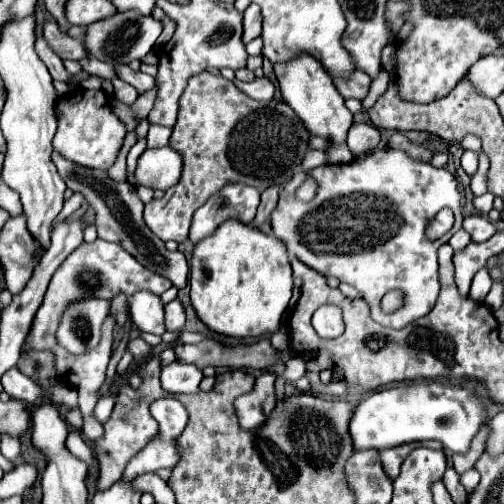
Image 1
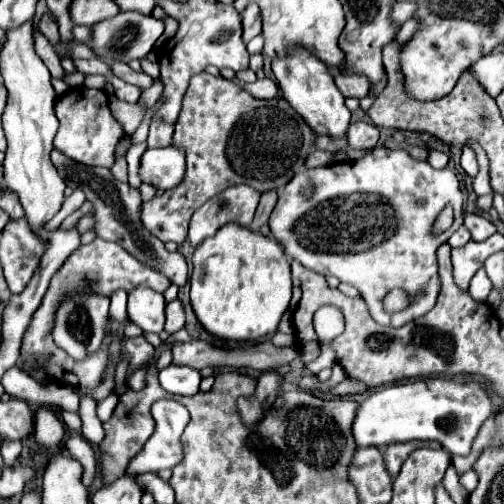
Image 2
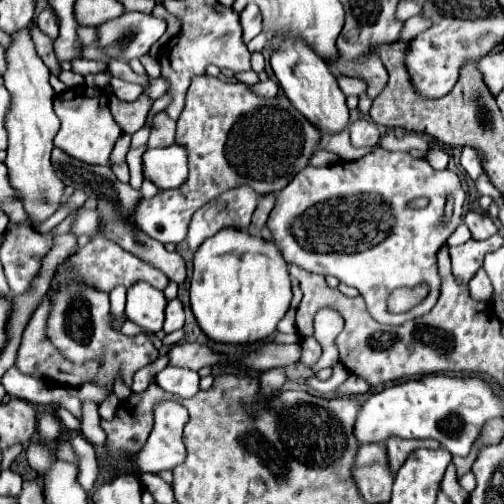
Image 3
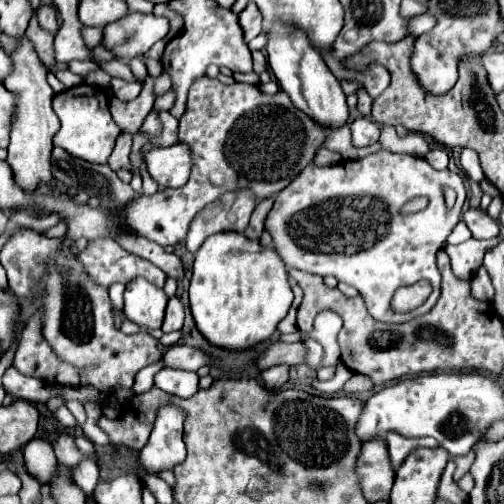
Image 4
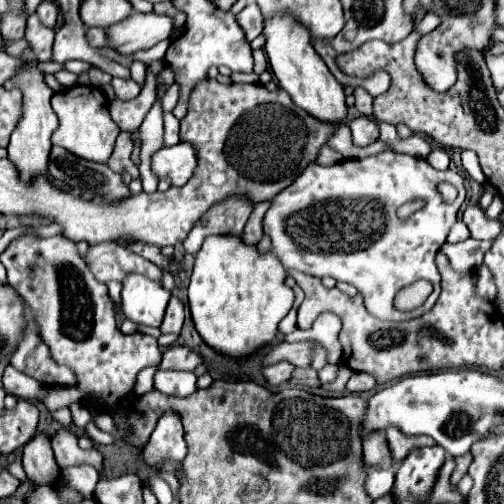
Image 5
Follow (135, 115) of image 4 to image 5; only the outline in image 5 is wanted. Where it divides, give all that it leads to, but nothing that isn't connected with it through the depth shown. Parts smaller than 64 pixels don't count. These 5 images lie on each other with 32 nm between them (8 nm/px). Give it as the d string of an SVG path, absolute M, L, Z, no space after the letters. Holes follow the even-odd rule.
M146 68L146 84L142 88L141 93L130 101L121 101L115 99L109 104L109 112L112 114L112 120L124 130L124 132L132 132L138 130L144 116L148 114L148 110L152 108L154 100L156 100L156 76L152 74L150 68Z

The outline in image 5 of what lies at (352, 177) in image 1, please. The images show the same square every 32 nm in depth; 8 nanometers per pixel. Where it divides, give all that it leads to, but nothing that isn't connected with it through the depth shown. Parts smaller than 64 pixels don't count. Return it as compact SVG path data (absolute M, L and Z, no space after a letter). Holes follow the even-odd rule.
M392 150L332 166L312 162L270 202L264 216L264 234L270 236L272 254L284 268L348 282L364 296L364 304L372 316L380 320L410 320L428 312L440 294L440 274L434 258L446 242L450 226L456 222L464 196L464 180L454 170L440 172L424 158ZM442 180L448 180L458 190L458 198L452 204L444 202L436 190ZM418 198L424 200L424 206L408 220L398 220L398 206ZM420 278L428 280L434 292L422 306L400 312L394 306L394 296L400 288Z

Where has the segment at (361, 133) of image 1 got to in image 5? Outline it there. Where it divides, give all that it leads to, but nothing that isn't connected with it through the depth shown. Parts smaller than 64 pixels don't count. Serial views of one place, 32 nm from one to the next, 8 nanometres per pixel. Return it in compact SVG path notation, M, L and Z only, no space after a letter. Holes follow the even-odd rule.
M358 116L350 122L352 140L356 146L368 146L378 140L378 124L368 116Z

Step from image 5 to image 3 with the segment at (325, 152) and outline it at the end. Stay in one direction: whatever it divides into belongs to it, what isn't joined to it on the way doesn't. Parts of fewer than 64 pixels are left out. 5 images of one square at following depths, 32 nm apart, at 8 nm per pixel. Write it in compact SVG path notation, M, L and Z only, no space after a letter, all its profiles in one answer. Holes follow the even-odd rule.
M316 150L310 159L309 164L312 166L324 166L335 164L340 161L340 157L332 152L328 152L326 150Z

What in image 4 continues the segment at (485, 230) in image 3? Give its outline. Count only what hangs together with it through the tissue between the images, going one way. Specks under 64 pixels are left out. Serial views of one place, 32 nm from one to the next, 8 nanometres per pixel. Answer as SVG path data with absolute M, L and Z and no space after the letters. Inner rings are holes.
M468 208L468 210L464 212L462 220L464 220L466 226L470 228L472 238L478 238L478 240L482 240L482 238L494 238L494 236L498 236L498 232L500 232L498 222L492 218L488 218L486 212L480 210L480 208Z

